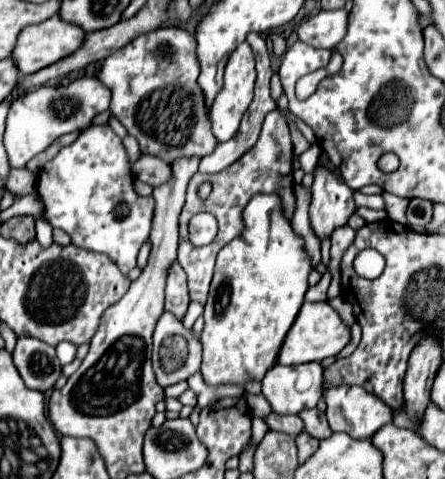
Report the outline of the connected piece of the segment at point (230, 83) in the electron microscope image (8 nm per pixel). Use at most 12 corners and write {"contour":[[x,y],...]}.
{"contour":[[248,42],[228,58],[210,118],[230,140],[254,96],[256,60]]}

